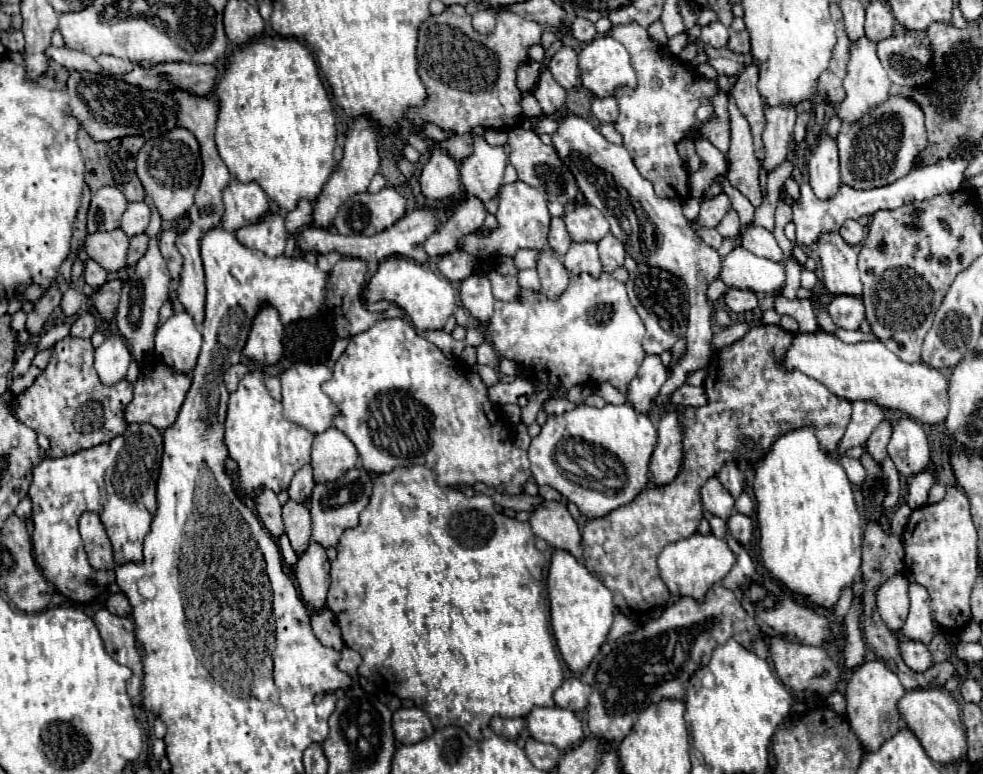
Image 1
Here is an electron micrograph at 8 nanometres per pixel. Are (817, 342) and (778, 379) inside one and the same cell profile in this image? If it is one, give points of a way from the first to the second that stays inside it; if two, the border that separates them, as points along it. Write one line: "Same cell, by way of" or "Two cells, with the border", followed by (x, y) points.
Two cells, with the border (775, 358), (775, 363), (778, 367), (786, 371), (800, 370), (803, 374), (817, 380), (817, 382), (821, 382), (827, 388)

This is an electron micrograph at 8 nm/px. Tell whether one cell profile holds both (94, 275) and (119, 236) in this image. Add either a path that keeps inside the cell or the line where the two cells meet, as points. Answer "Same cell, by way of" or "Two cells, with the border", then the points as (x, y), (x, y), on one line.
Two cells, with the border (85, 258), (94, 260), (95, 262), (97, 262), (97, 264), (99, 264), (99, 266), (102, 266), (108, 273)

